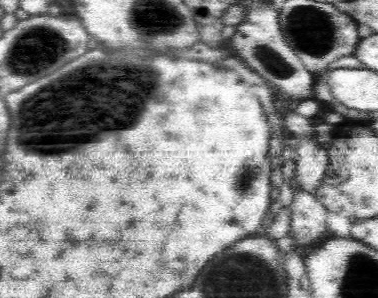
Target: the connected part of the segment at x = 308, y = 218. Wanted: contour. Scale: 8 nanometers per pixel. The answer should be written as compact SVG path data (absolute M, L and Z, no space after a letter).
M295 190L291 209L290 230L294 239L301 245L322 242L325 236L330 236L327 227L329 211L321 207L312 193L305 190Z

